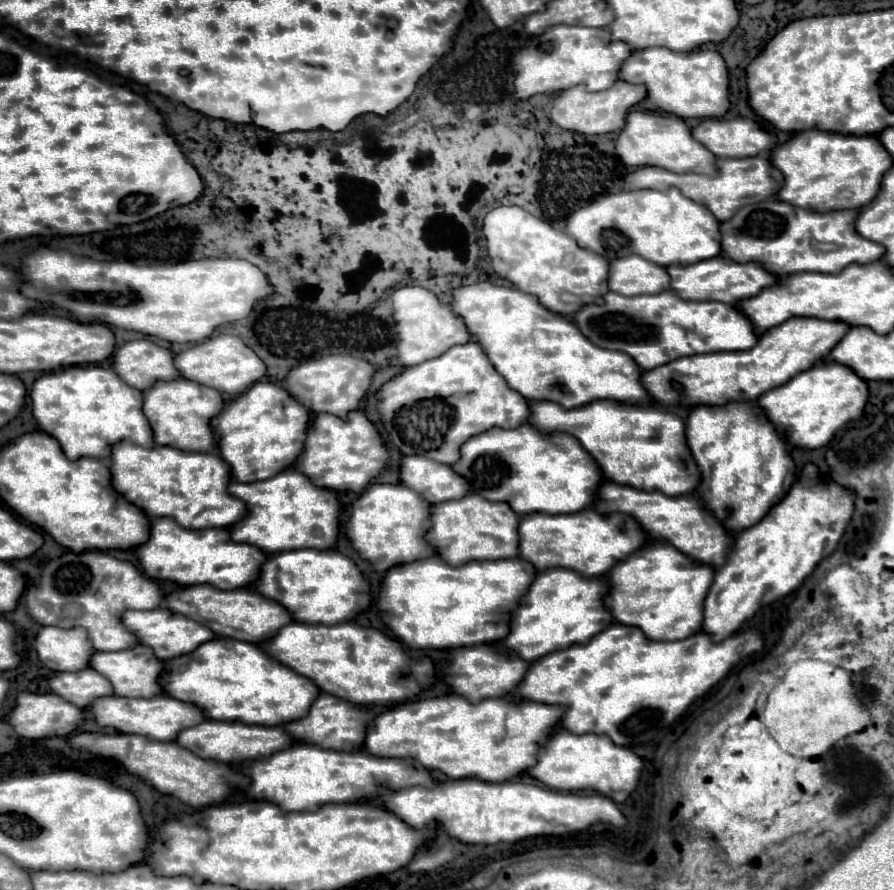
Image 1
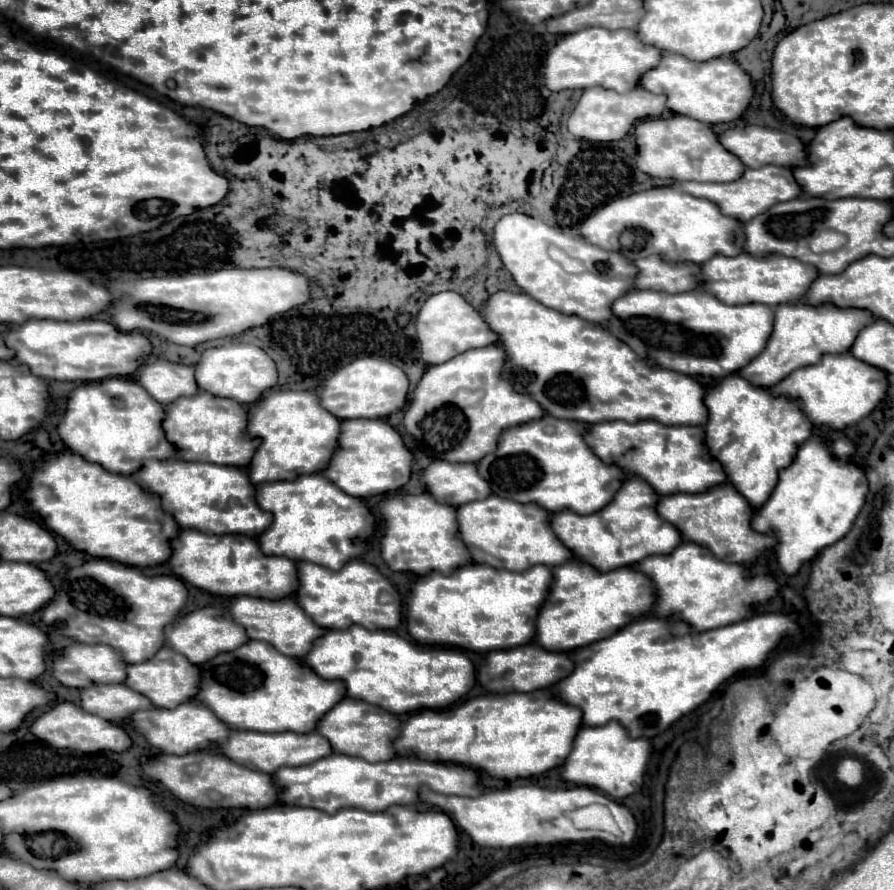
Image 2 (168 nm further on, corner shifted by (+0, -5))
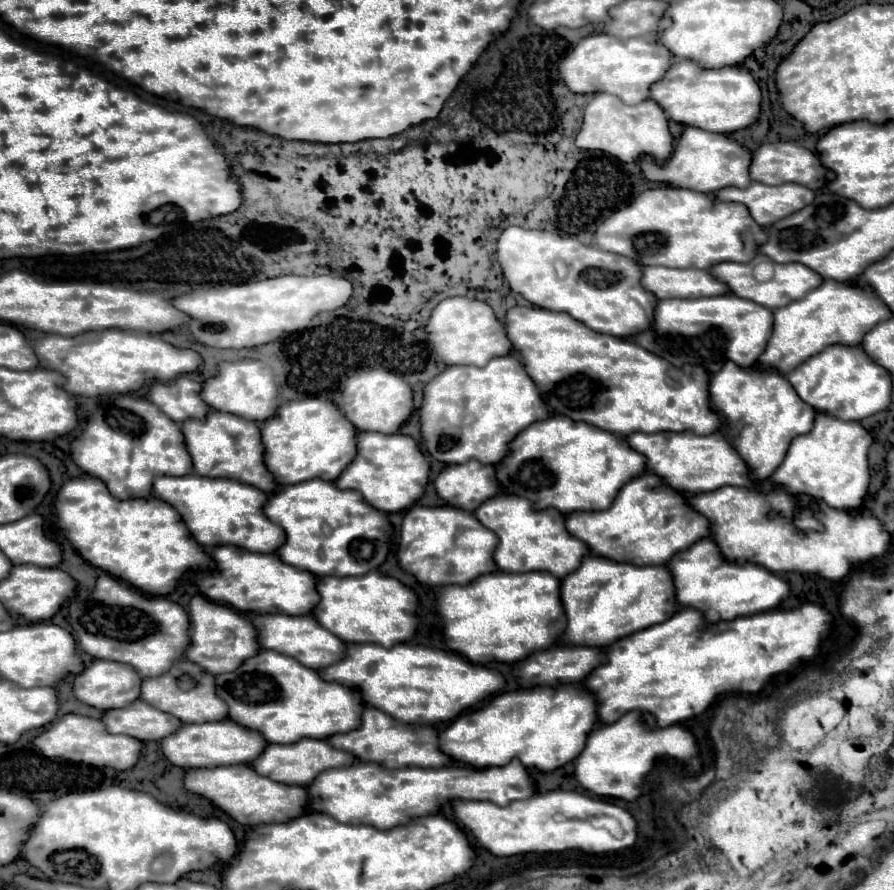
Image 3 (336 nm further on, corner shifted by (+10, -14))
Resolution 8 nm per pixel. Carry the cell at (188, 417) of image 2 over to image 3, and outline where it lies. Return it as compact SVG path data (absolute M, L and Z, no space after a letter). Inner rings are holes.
M210 410L204 422L186 420L182 424L182 432L186 438L188 452L194 460L196 474L210 476L210 478L238 480L238 482L256 486L266 494L276 492L278 484L276 480L272 480L272 474L268 472L268 468L264 468L264 446L260 444L260 428L256 422L244 420L234 414Z

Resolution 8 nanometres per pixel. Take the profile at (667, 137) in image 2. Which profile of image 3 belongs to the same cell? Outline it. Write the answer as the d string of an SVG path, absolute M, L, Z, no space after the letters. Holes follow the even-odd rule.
M686 126L680 140L676 142L674 154L658 166L658 162L650 156L644 156L642 168L646 178L668 182L676 188L692 188L698 192L718 192L726 186L746 188L752 180L748 176L748 164L752 164L752 152L732 140L728 134L712 134L702 128Z

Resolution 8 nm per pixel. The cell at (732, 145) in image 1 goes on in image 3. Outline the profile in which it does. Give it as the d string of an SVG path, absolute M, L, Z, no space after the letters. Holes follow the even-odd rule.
M776 142L776 144L762 144L760 148L754 150L750 176L752 176L752 180L770 184L770 186L792 182L792 184L800 184L800 186L806 186L812 190L822 190L822 188L826 188L828 180L832 180L834 172L828 172L828 168L824 168L820 164L820 158L814 152L810 152L808 148L802 148L794 142Z

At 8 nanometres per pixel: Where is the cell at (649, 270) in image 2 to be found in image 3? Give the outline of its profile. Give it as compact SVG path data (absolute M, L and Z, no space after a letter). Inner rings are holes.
M646 266L642 284L654 292L658 300L730 294L730 288L724 282L716 280L708 270L700 268L680 270L666 266Z

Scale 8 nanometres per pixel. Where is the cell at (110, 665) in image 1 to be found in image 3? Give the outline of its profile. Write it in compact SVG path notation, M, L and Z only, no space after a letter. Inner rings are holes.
M180 660L166 674L158 678L144 678L140 698L150 706L180 718L184 724L218 722L228 718L228 706L224 704L224 700L220 700L220 696L216 696L216 688L212 688L212 680L216 680L216 676L206 672L198 664L190 660Z

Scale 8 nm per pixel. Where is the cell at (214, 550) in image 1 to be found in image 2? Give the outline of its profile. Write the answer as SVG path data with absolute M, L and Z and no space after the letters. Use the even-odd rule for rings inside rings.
M182 529L172 541L172 555L168 565L182 581L204 589L220 597L260 597L260 599L282 599L294 595L298 587L296 563L286 557L264 555L258 543L246 535L210 535L196 529Z

